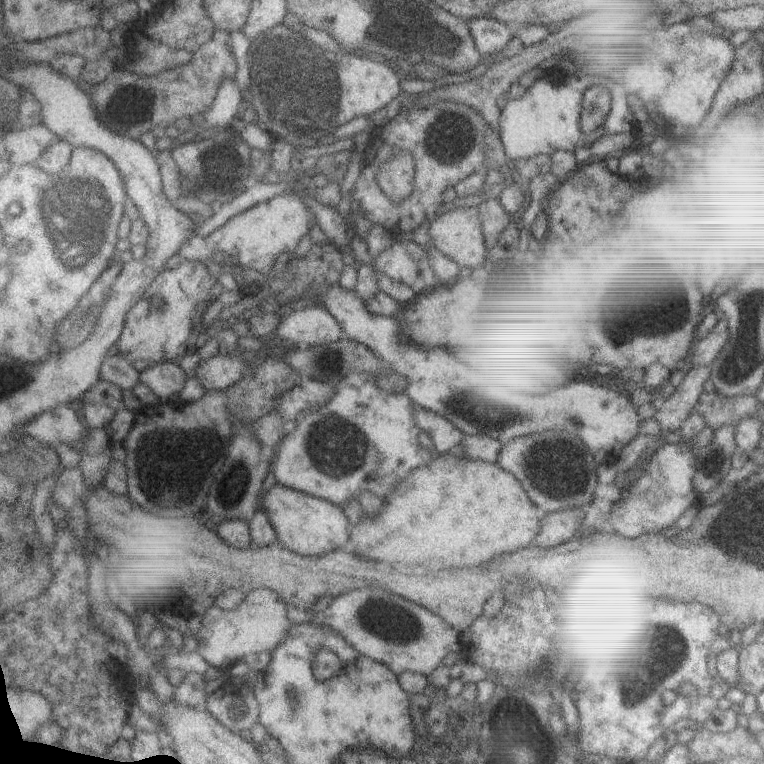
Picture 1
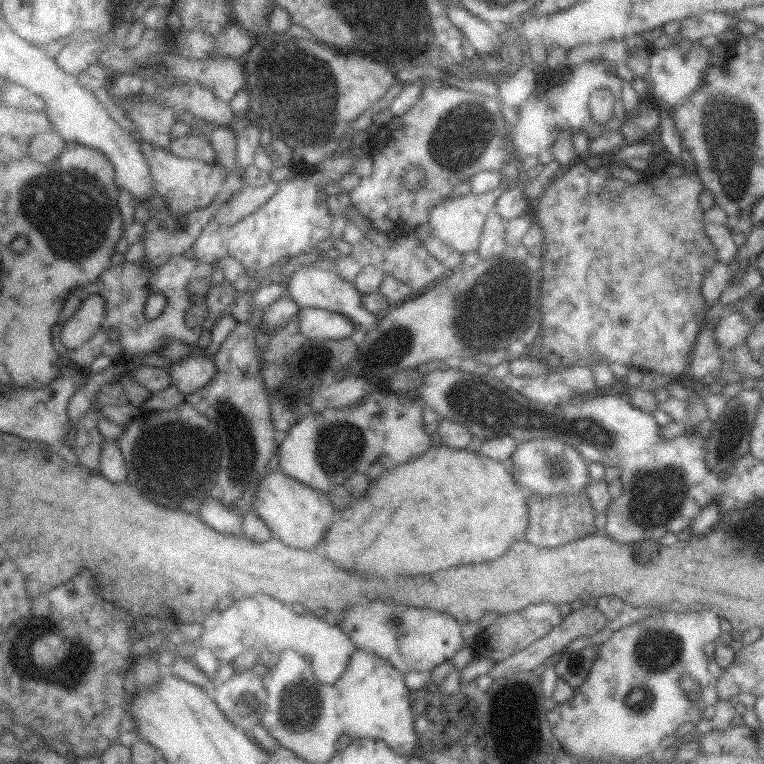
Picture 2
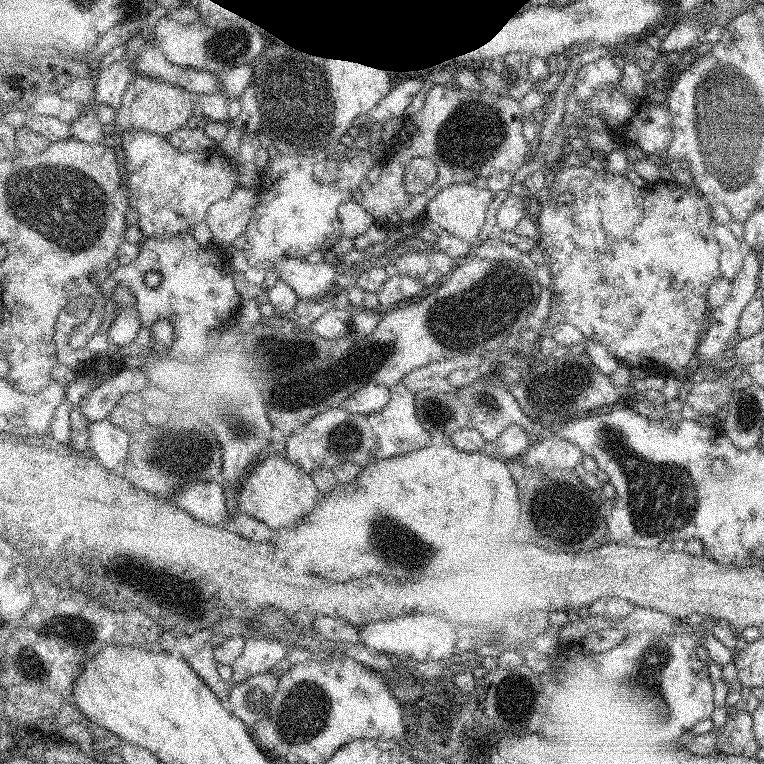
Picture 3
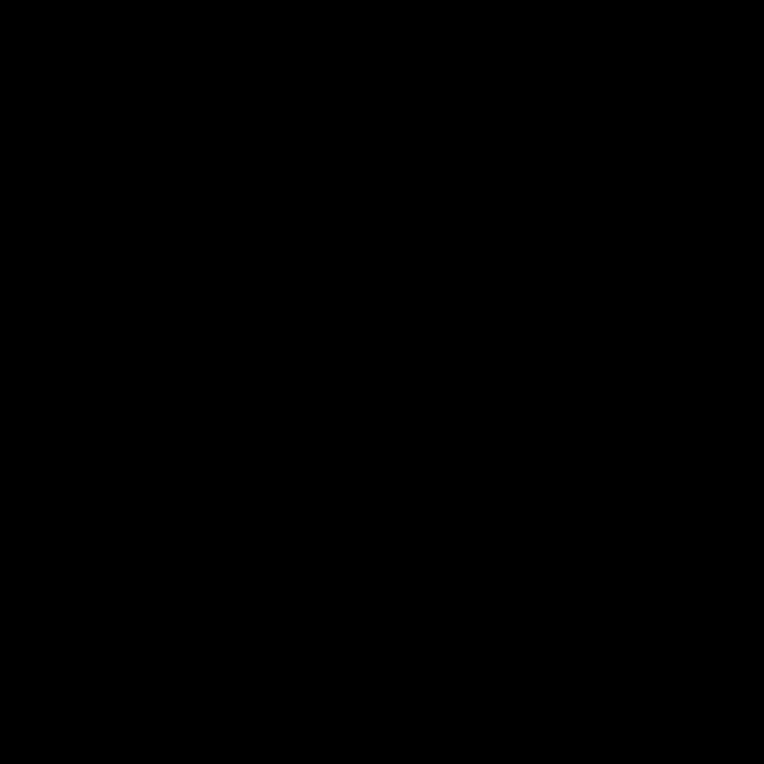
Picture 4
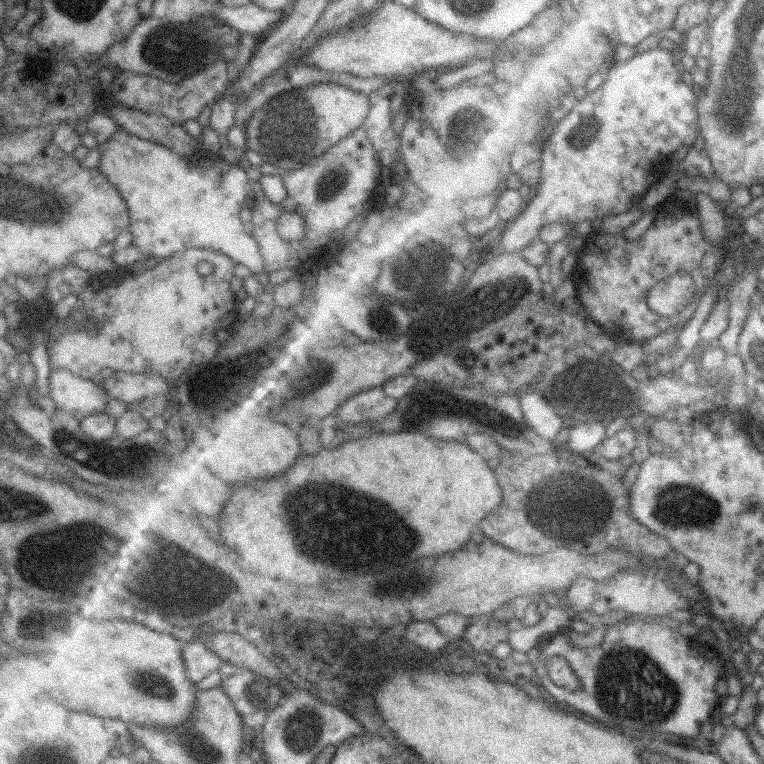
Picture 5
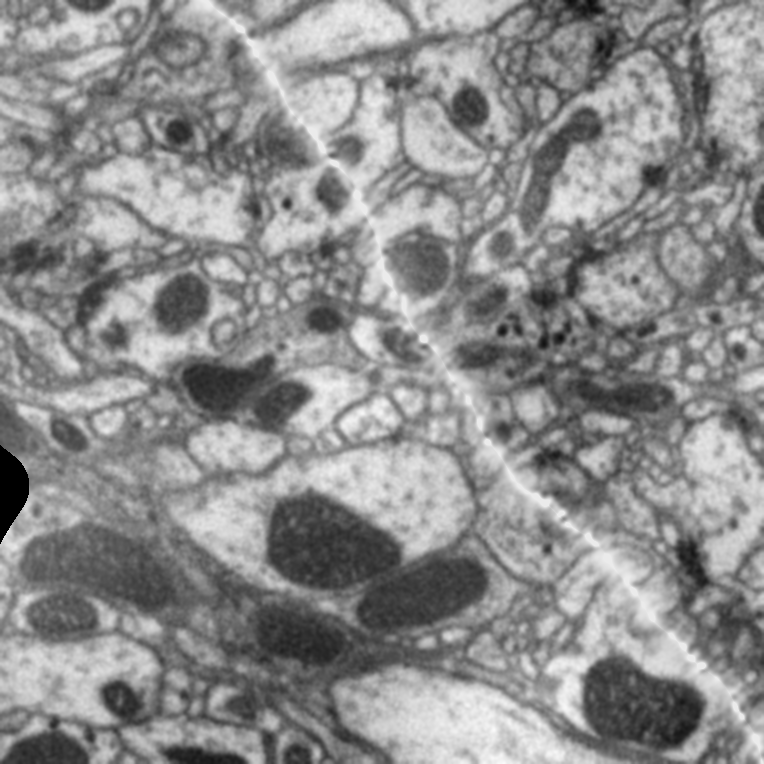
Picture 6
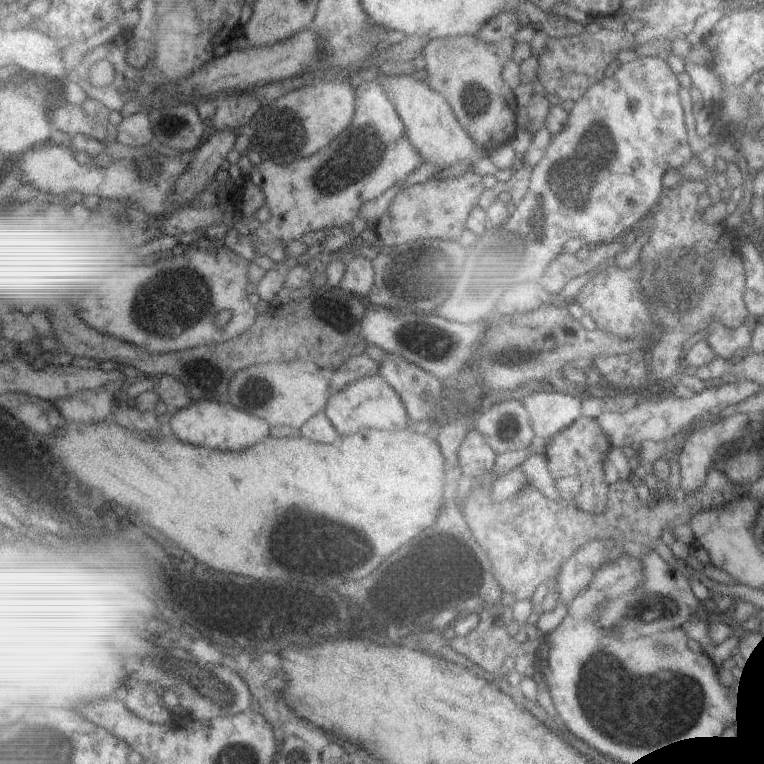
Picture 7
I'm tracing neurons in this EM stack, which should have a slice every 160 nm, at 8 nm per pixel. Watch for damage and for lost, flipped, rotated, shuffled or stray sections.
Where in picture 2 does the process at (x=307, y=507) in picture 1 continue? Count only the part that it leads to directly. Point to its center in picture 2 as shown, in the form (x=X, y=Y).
(x=301, y=517)

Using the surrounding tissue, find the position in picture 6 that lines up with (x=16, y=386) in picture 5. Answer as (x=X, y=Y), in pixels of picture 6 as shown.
(x=27, y=387)

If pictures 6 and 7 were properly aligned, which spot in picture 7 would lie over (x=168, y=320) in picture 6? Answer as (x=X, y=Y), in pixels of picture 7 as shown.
(x=163, y=312)

